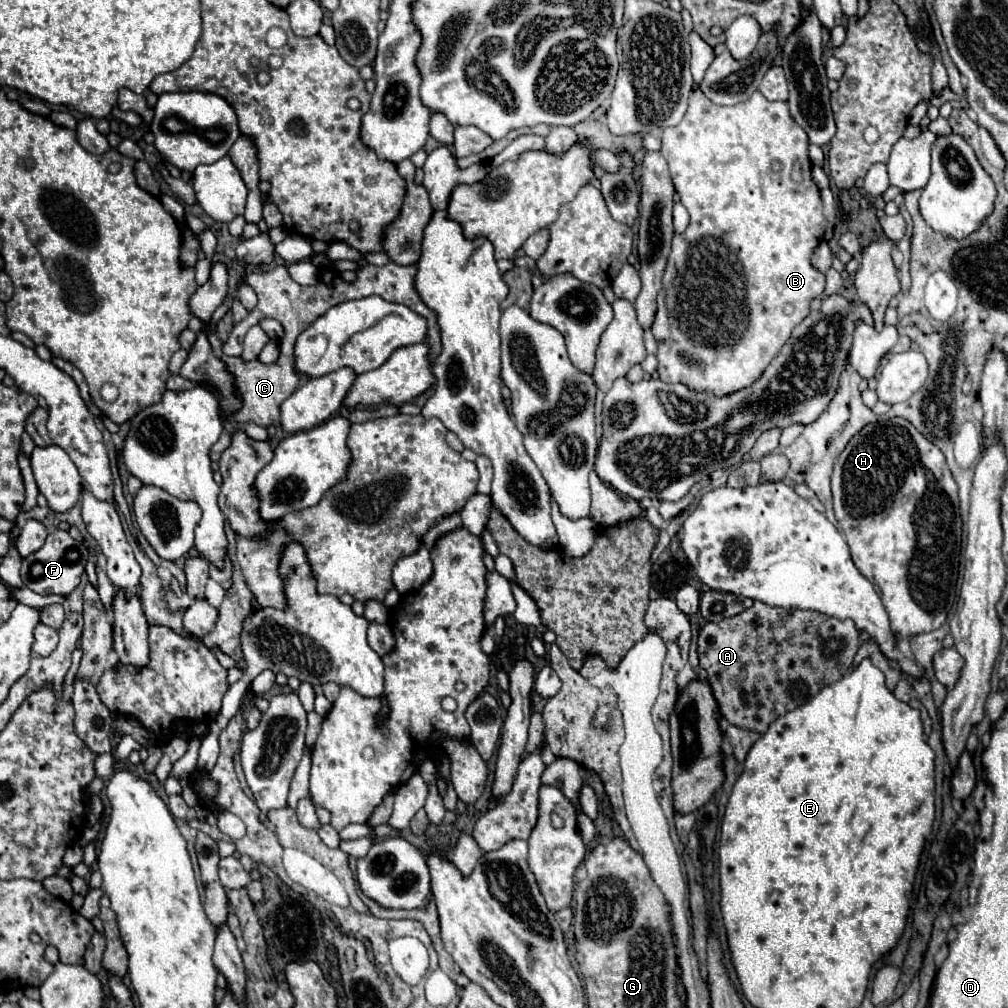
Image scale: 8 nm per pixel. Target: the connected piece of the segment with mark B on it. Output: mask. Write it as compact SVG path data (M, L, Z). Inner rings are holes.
M697 87L691 91L689 109L687 109L683 121L675 127L667 127L663 131L661 141L663 141L661 153L669 163L675 191L679 193L681 203L687 207L689 215L691 215L691 223L689 223L685 233L673 237L673 247L671 247L673 259L669 259L665 275L663 275L663 283L671 283L671 285L669 287L663 285L661 293L657 295L657 315L655 315L655 321L651 327L653 337L657 341L657 347L659 347L659 351L657 351L659 369L657 371L659 371L661 381L665 381L665 383L681 383L681 385L689 387L691 391L703 391L703 393L709 393L715 397L731 395L735 391L751 387L763 375L767 365L779 355L781 347L791 337L793 327L799 325L811 313L811 309L809 309L811 299L821 297L821 293L825 289L825 275L819 273L811 265L813 249L821 243L823 233L825 233L825 217L823 217L819 189L811 177L809 139L807 139L807 133L791 119L787 101L769 101L759 91L755 91L747 101L741 101L741 103L731 105L731 107L721 107L721 105L715 105L713 101L709 101L703 95L703 91Z

